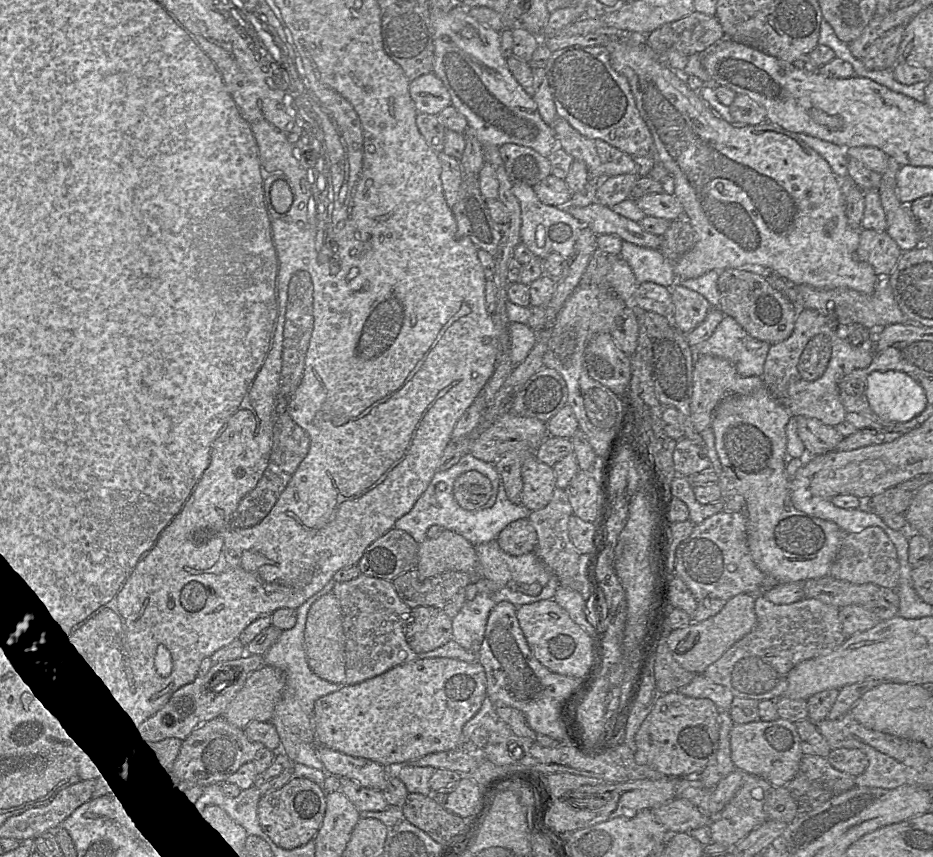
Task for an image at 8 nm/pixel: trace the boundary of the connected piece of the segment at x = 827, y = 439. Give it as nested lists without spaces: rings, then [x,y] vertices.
[[[795,416],[795,418],[798,436],[808,456],[834,451],[844,437],[835,427],[826,425],[818,419],[806,416]]]

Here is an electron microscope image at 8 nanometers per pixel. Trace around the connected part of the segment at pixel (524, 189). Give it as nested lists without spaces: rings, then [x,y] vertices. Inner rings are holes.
[[[515,184],[512,193],[518,199],[521,208],[521,242],[542,260],[552,252],[557,252],[565,258],[570,256],[583,225],[565,207],[542,203],[531,186]]]

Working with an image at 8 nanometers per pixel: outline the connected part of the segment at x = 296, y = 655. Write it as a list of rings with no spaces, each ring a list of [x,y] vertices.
[[[316,593],[296,609],[297,620],[291,629],[283,630],[277,641],[262,655],[265,665],[283,672],[285,688],[282,698],[276,705],[270,722],[280,738],[280,750],[292,763],[302,764],[317,770],[323,770],[323,764],[316,755],[316,737],[313,721],[315,702],[328,694],[338,691],[344,685],[338,685],[319,678],[309,668],[304,648],[304,629],[308,611],[319,599]]]

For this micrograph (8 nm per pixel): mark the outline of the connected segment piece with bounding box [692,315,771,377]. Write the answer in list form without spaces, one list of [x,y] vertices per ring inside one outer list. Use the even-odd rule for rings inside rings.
[[[726,315],[712,335],[694,348],[696,355],[713,355],[731,362],[741,376],[762,376],[771,344],[750,336]]]

